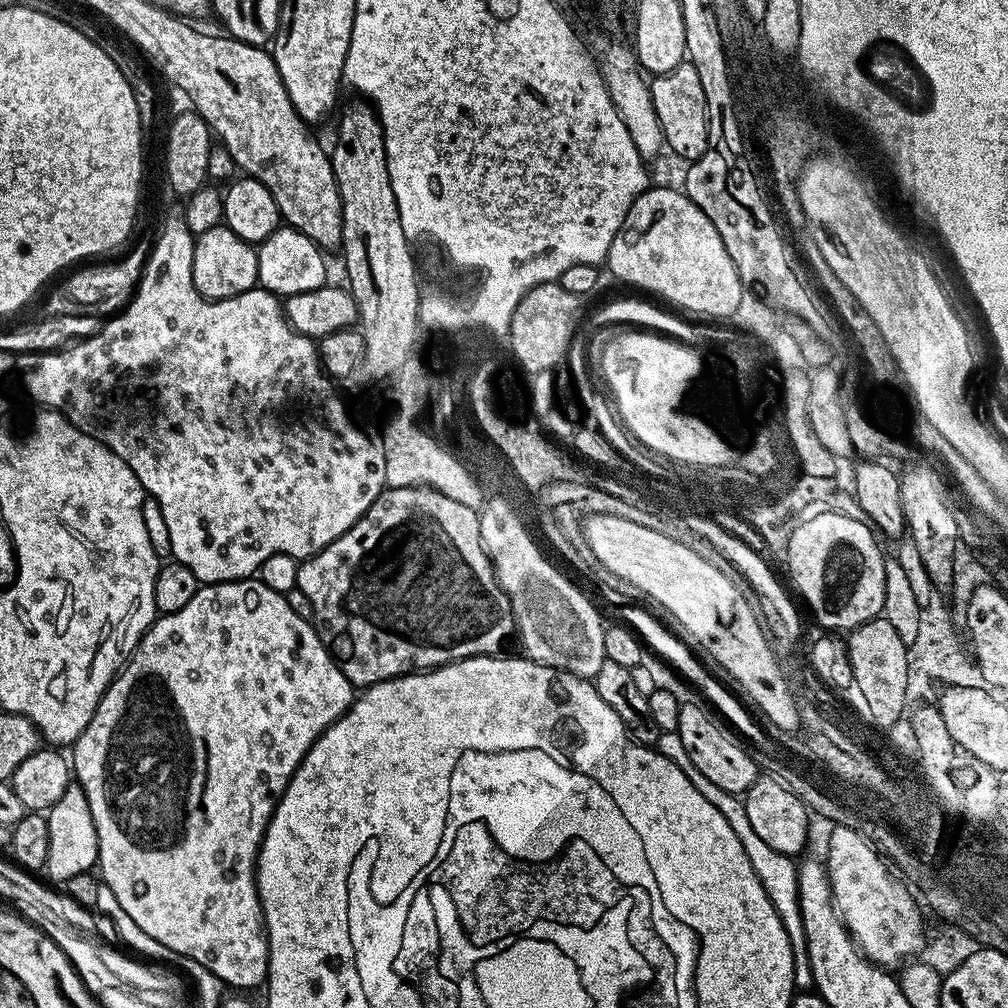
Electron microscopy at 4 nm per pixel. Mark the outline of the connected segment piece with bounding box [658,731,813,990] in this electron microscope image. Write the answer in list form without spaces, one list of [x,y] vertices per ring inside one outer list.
[[[676,731],[660,733],[658,750],[663,756],[670,758],[670,762],[674,762],[678,766],[678,770],[682,770],[682,774],[686,774],[686,778],[690,778],[690,782],[694,782],[698,791],[719,810],[722,818],[726,818],[726,822],[730,822],[730,830],[734,830],[734,834],[738,834],[738,842],[742,842],[742,850],[746,850],[746,858],[750,858],[750,866],[754,866],[754,874],[758,874],[758,878],[786,930],[786,938],[790,938],[790,950],[794,958],[794,974],[796,975],[795,987],[800,990],[811,989],[813,983],[810,958],[806,946],[806,934],[802,926],[800,898],[796,894],[797,861],[786,854],[778,854],[778,850],[770,850],[770,846],[766,846],[766,841],[758,838],[758,834],[754,831],[754,825],[750,823],[750,817],[747,816],[744,809],[743,799],[739,795],[714,786],[714,782],[710,782],[710,778],[704,777],[698,771],[698,766],[694,766],[694,762],[690,762],[690,754],[686,754],[686,746],[682,746],[682,738]]]

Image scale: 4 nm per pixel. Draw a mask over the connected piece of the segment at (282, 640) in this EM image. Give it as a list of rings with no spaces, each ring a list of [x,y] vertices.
[[[259,578],[206,584],[196,591],[186,606],[182,606],[182,610],[157,615],[136,643],[128,663],[120,669],[98,702],[98,710],[94,710],[90,726],[86,726],[76,743],[71,745],[70,768],[75,783],[86,794],[86,802],[90,802],[90,814],[98,834],[99,879],[114,890],[114,898],[118,898],[122,910],[126,910],[126,914],[130,914],[130,918],[134,918],[134,922],[138,922],[138,927],[146,930],[150,938],[186,958],[194,958],[194,962],[202,962],[202,966],[206,966],[206,970],[210,970],[210,974],[218,977],[221,984],[229,989],[246,990],[242,988],[256,988],[259,984],[261,987],[268,979],[268,937],[256,889],[256,856],[260,853],[260,844],[264,841],[276,804],[302,758],[312,743],[351,708],[353,699],[354,689],[346,674],[342,674],[328,653],[315,627],[290,610],[290,602],[286,602],[284,593],[275,592]]]

